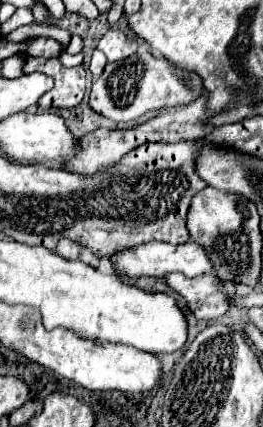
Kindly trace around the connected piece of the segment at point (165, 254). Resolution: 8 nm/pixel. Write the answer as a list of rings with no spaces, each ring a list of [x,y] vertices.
[[[151,241],[149,245],[139,245],[137,249],[127,249],[125,253],[119,253],[117,257],[113,257],[111,261],[119,273],[125,273],[129,277],[165,277],[167,273],[173,273],[173,271],[179,271],[187,277],[197,277],[197,275],[213,271],[213,263],[211,263],[205,247],[201,247],[193,241],[187,241],[183,245]]]

